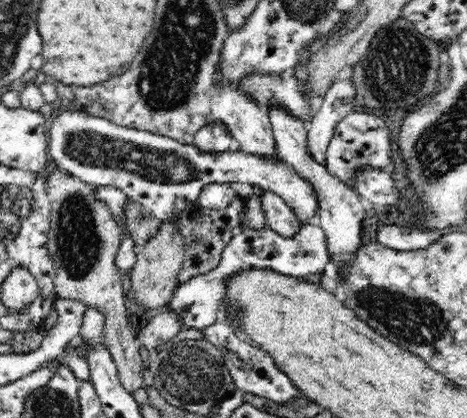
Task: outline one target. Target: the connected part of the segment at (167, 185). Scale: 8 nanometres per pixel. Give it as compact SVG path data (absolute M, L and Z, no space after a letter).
M78 108L57 115L51 123L48 132L49 162L51 168L61 169L79 181L91 185L114 187L124 191L133 202L138 202L147 211L162 221L176 218L187 206L198 202L199 193L209 183L249 183L257 190L275 193L283 198L285 204L295 212L296 218L302 224L316 222L318 196L311 183L299 176L293 166L286 164L280 158L271 158L249 154L243 150L237 152L203 153L194 144L185 145L169 137L151 134L129 127L120 127L107 119L94 117Z

